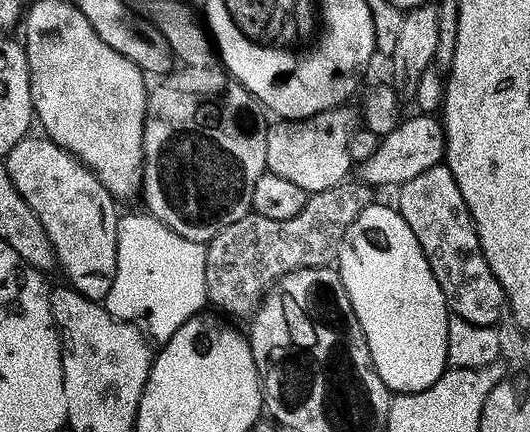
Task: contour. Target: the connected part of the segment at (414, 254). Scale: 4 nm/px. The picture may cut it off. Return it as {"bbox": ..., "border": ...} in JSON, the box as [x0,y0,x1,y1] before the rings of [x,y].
{"bbox":[337,203,449,394],"border":[[[380,203],[364,207],[339,245],[337,272],[363,328],[377,375],[381,375],[387,388],[396,394],[413,393],[437,383],[449,365],[446,353],[449,310],[445,295],[421,251],[421,243],[417,243],[417,235],[413,235],[398,209]]]}

